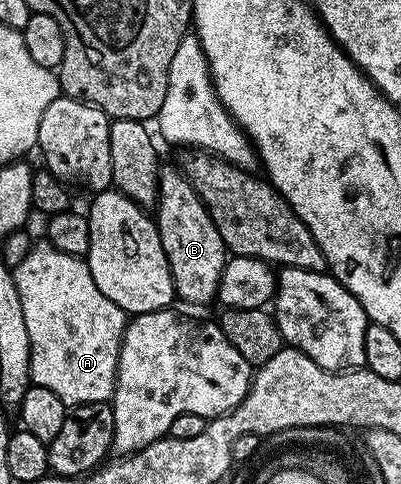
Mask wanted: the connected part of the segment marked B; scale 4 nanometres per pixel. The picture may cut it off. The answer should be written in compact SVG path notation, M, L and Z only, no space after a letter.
M160 166L159 202L157 204L157 226L165 257L173 277L176 296L187 303L207 303L219 293L219 278L225 269L229 252L221 241L221 233L207 212L201 197L193 189L190 179L182 170Z

